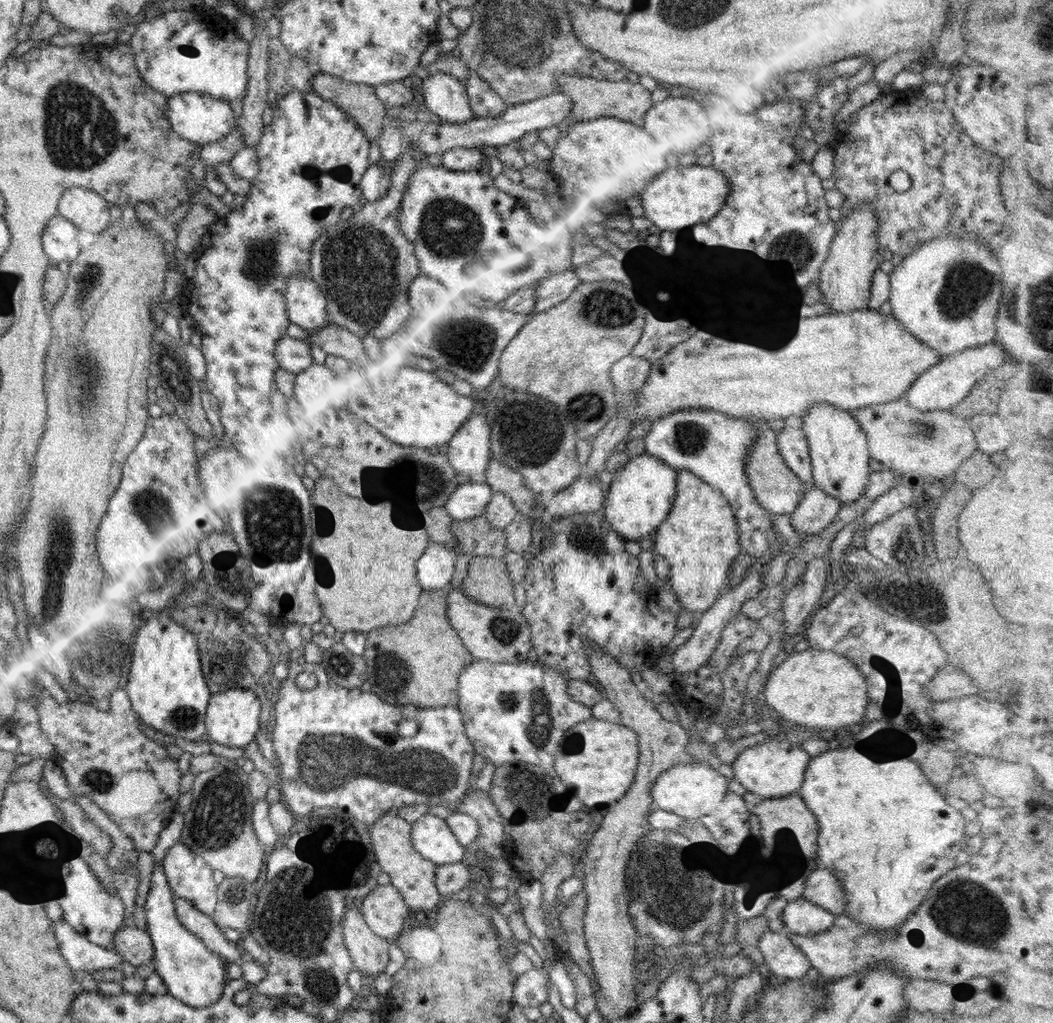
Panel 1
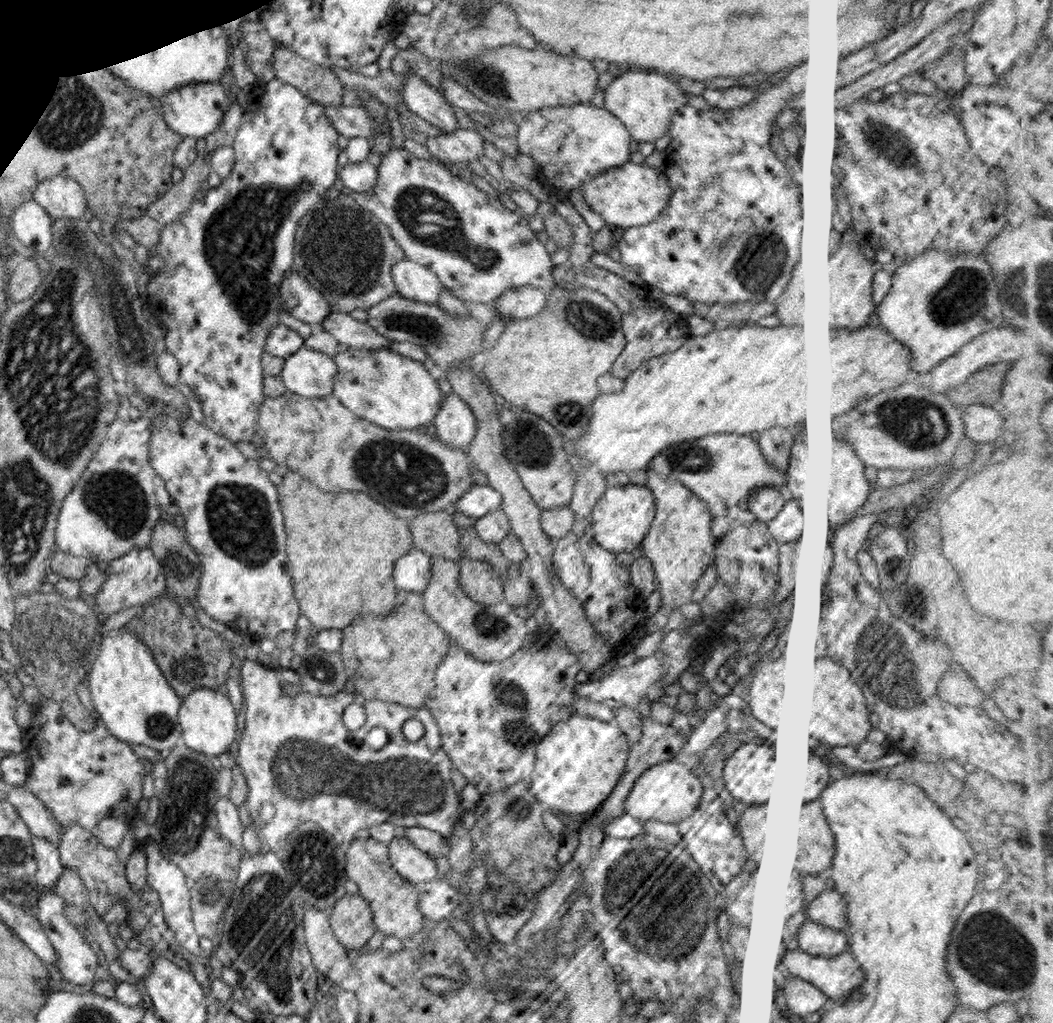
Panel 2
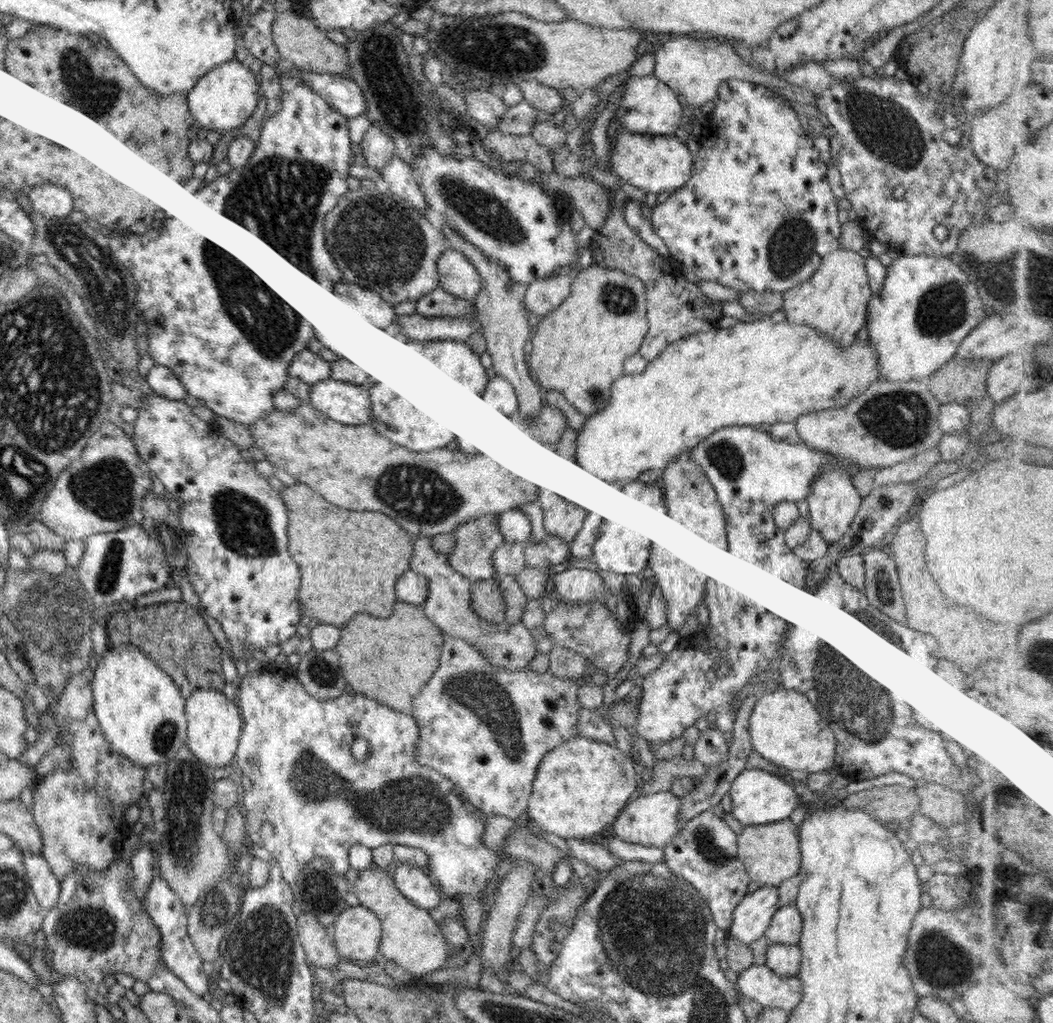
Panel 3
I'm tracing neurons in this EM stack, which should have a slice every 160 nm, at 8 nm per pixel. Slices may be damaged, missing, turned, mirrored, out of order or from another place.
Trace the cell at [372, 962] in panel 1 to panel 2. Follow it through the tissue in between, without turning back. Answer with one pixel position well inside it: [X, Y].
[330, 957]

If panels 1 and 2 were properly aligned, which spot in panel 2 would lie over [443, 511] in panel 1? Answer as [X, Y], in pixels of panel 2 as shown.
[436, 506]

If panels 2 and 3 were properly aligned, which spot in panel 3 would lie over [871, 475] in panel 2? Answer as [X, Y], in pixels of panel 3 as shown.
[866, 474]

